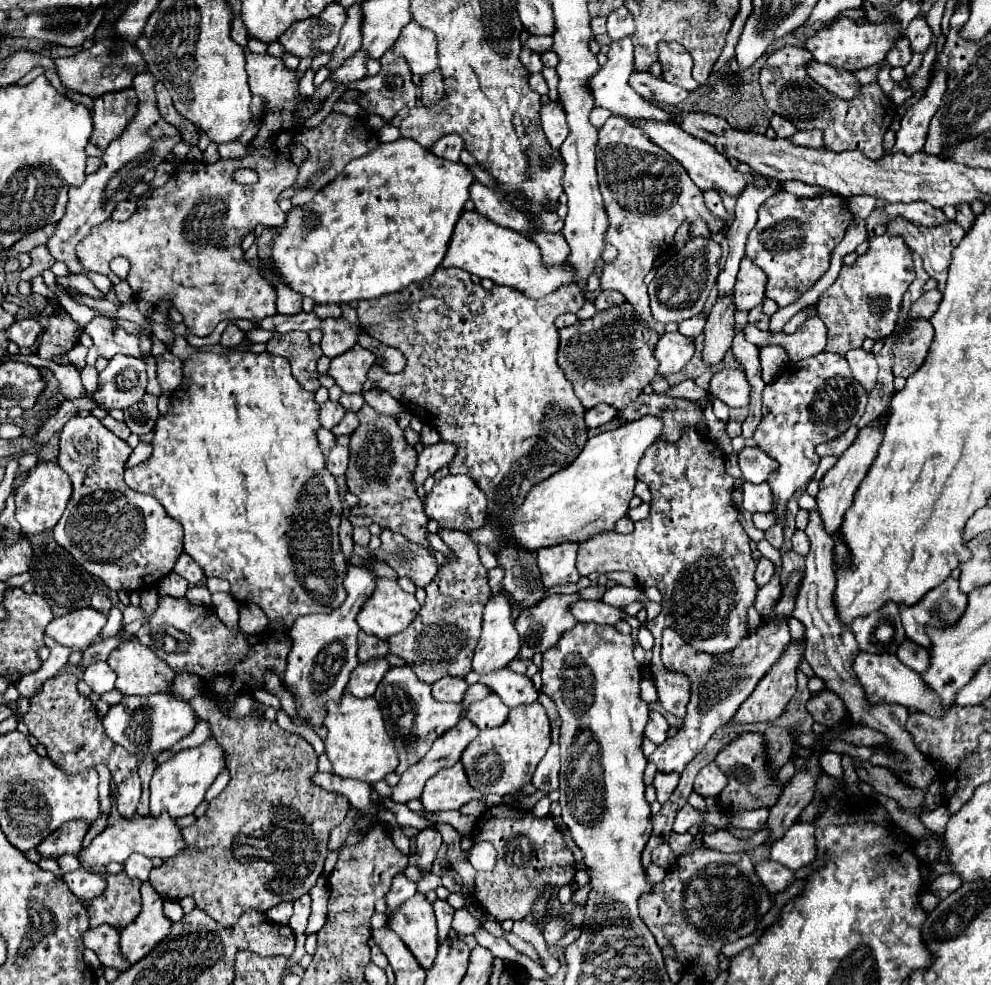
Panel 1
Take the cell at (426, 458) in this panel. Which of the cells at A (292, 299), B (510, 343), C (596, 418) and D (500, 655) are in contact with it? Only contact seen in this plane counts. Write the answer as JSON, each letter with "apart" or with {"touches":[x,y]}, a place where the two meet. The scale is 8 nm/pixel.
{"A":"apart","B":{"touches":[455,447]},"C":"apart","D":"apart"}

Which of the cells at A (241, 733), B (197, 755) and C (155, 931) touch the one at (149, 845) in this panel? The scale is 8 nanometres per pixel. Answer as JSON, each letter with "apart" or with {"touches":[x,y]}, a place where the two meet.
{"A":{"touches":[182,849]},"B":{"touches":[162,814]},"C":"apart"}

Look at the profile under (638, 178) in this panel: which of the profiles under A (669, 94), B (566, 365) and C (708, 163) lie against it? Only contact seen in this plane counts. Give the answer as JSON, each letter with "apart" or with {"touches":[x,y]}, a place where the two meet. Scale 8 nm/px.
{"A":"apart","B":{"touches":[643,320]},"C":{"touches":[667,153]}}

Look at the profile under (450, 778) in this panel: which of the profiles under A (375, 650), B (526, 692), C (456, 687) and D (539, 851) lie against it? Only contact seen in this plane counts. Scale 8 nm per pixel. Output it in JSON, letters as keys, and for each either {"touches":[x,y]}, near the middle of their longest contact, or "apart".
{"A":"apart","B":"apart","C":"apart","D":{"touches":[494,805]}}

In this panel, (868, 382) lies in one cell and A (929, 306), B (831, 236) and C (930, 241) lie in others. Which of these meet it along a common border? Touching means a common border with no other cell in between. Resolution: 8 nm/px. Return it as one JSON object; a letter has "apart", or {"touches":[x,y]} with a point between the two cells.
{"A":"apart","B":"apart","C":"apart"}

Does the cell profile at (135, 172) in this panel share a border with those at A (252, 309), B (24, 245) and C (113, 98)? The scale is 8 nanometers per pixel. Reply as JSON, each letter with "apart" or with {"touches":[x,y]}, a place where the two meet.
{"A":{"touches":[87,236]},"B":{"touches":[51,234]},"C":{"touches":[128,123]}}

